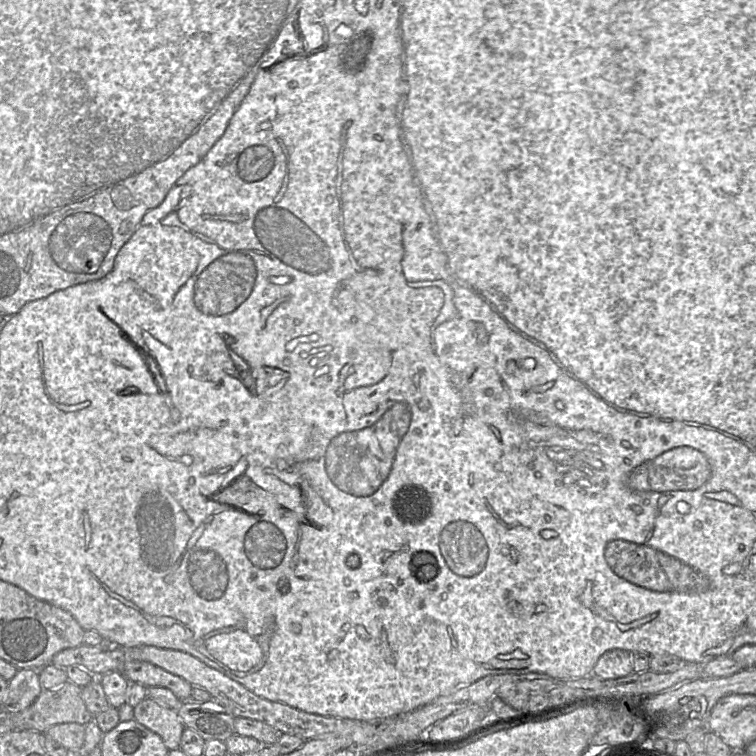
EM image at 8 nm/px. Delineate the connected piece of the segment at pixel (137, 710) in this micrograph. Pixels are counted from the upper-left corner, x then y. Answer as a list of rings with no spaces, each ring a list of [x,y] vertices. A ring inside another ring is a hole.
[[[146,697],[134,707],[134,720],[159,735],[169,751],[180,748],[185,726],[177,711]]]

